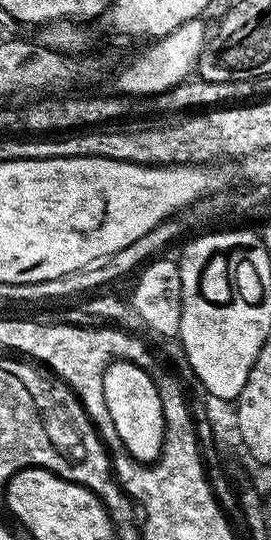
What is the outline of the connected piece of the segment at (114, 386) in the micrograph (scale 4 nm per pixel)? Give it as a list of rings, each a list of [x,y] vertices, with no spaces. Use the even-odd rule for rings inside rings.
[[[121,360],[110,363],[104,376],[104,404],[124,448],[138,462],[147,464],[156,461],[162,455],[162,443],[166,441],[166,421],[160,404],[160,396],[150,373],[136,364]]]

